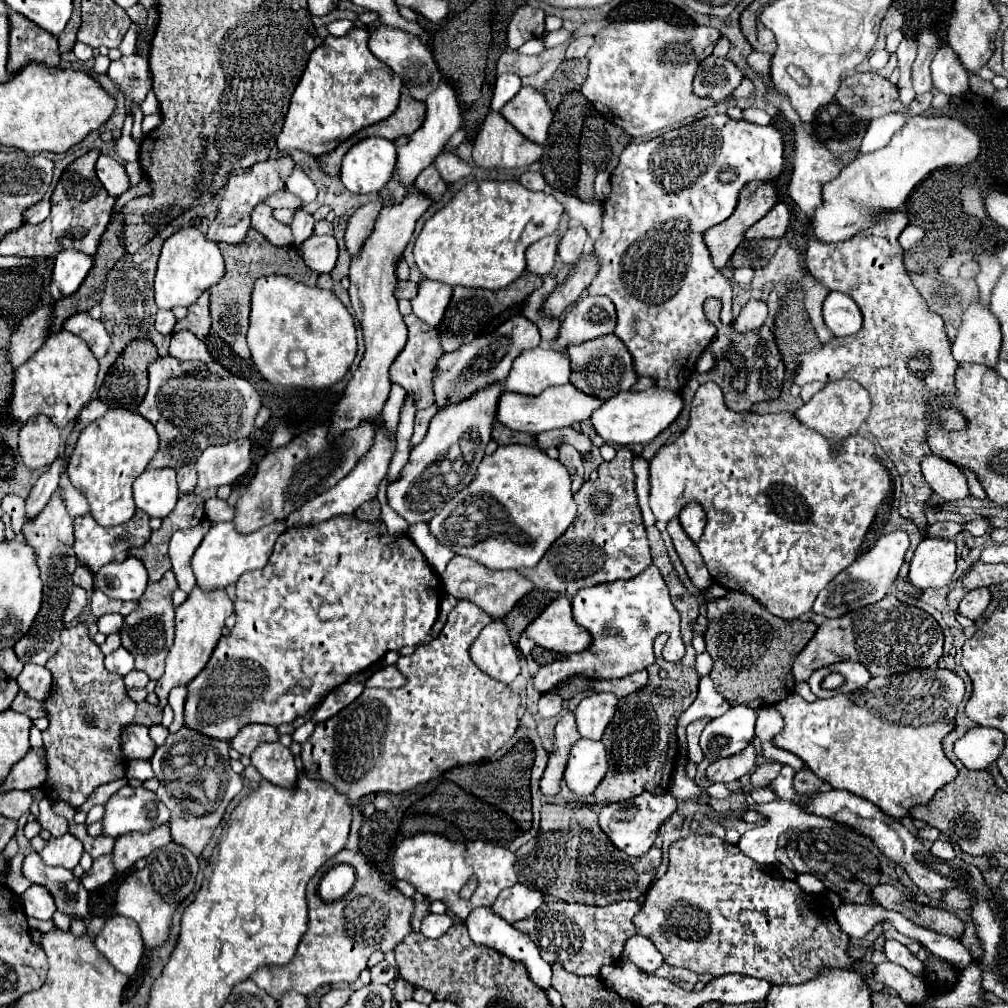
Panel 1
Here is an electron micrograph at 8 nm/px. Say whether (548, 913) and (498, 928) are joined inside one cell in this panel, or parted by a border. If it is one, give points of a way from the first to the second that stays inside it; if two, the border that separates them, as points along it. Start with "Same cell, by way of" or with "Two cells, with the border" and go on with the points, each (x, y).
Two cells, with the border (515, 925), (517, 930), (524, 932), (533, 940), (541, 958), (552, 965)

